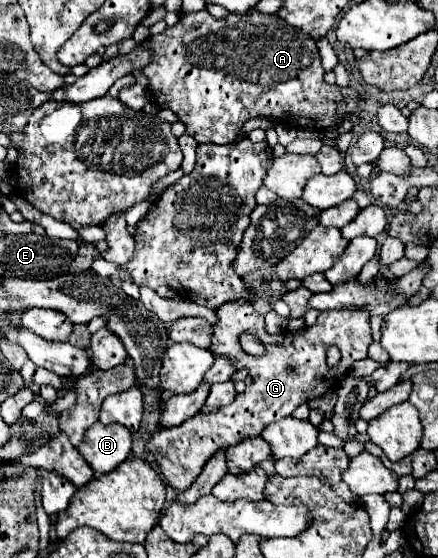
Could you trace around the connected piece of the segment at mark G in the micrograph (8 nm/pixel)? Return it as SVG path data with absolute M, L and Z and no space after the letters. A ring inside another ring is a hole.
M246 299L226 301L216 309L216 319L218 323L214 325L210 351L216 357L230 359L236 371L246 369L254 382L246 387L242 395L236 395L230 405L214 411L202 409L182 425L162 429L152 435L148 447L158 461L168 485L174 487L176 493L182 493L192 485L192 481L202 473L206 461L214 457L218 449L228 449L238 441L258 437L266 425L292 415L298 405L318 399L338 387L350 365L356 359L364 359L368 345L374 341L370 331L370 313L362 313L362 309L330 309L320 313L316 323L304 331L292 333L286 329L276 335L264 329L264 317L256 313ZM246 331L254 333L258 339L266 339L266 355L253 357L242 351L239 337ZM328 345L336 345L342 351L342 363L336 367L328 367L326 363ZM288 367L294 367L294 371L288 371Z

